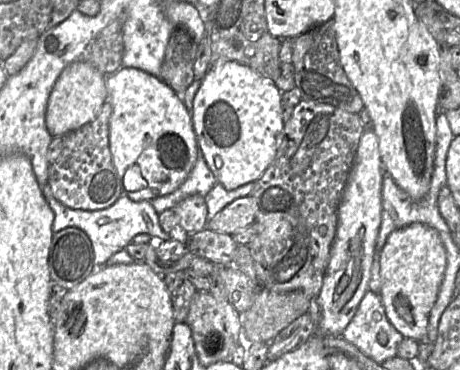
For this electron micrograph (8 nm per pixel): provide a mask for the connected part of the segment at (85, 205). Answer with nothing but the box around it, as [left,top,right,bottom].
[48,101,121,210]

